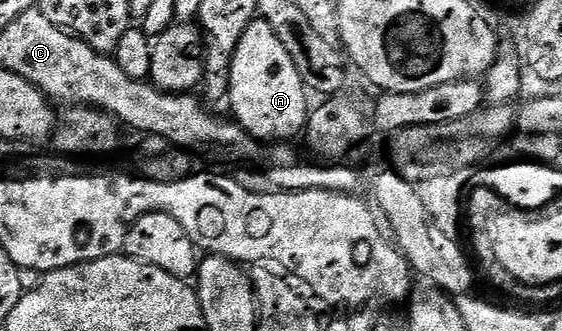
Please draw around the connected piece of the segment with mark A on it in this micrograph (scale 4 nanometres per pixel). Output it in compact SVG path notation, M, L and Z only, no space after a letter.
M256 18L245 30L245 34L241 34L241 42L237 42L237 50L233 54L229 89L232 112L230 115L248 134L260 142L287 142L290 141L290 136L295 136L298 132L300 135L307 127L309 115L307 96L309 97L309 89L303 83L297 66L293 66L293 58L289 58L289 50L281 46L281 38L277 38L269 22Z

